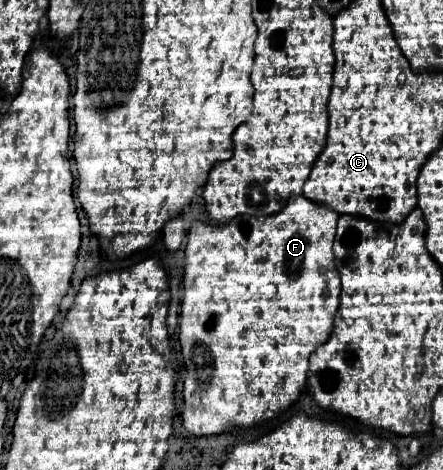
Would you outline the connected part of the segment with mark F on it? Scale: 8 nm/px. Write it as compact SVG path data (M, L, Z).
M294 197L284 211L278 215L254 219L254 217L238 217L232 219L230 225L212 225L204 221L194 221L192 229L188 233L188 245L186 245L186 261L184 261L184 297L180 303L180 347L186 367L186 379L184 379L184 409L182 409L182 425L188 433L196 437L210 437L228 433L232 429L250 429L256 425L262 425L264 421L272 421L274 417L288 411L300 397L306 375L308 375L308 359L314 353L314 349L328 341L332 333L332 321L338 311L338 295L340 295L340 279L334 265L334 253L332 243L336 235L336 221L338 213L330 211L328 207L322 207L318 203L306 201L306 197Z

